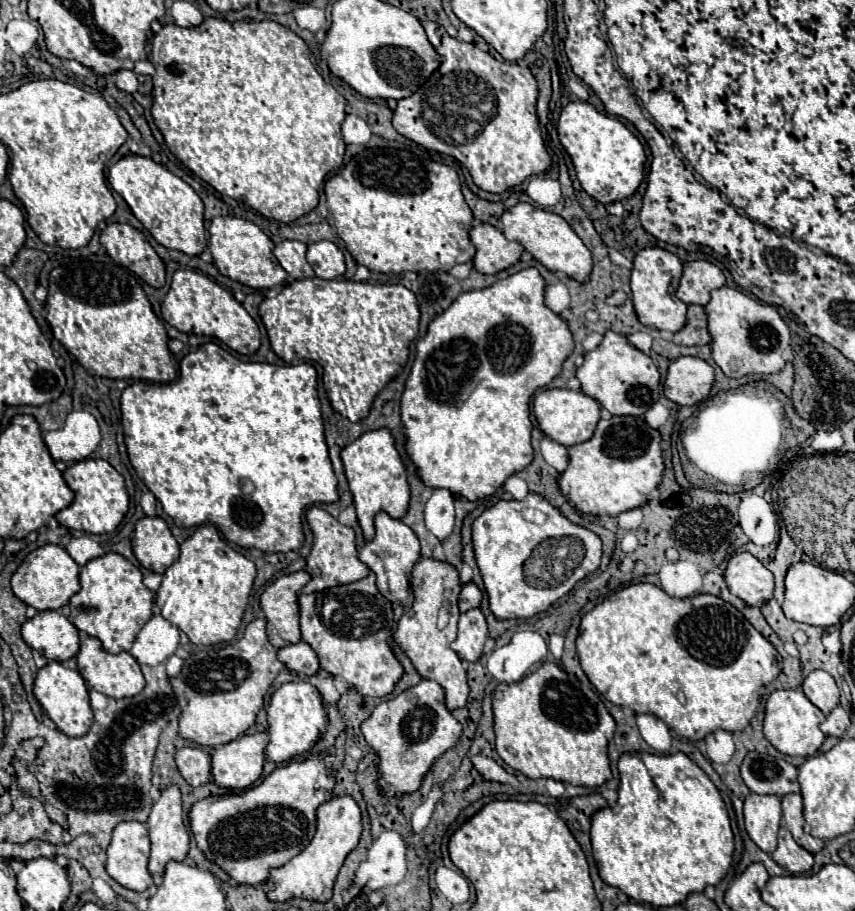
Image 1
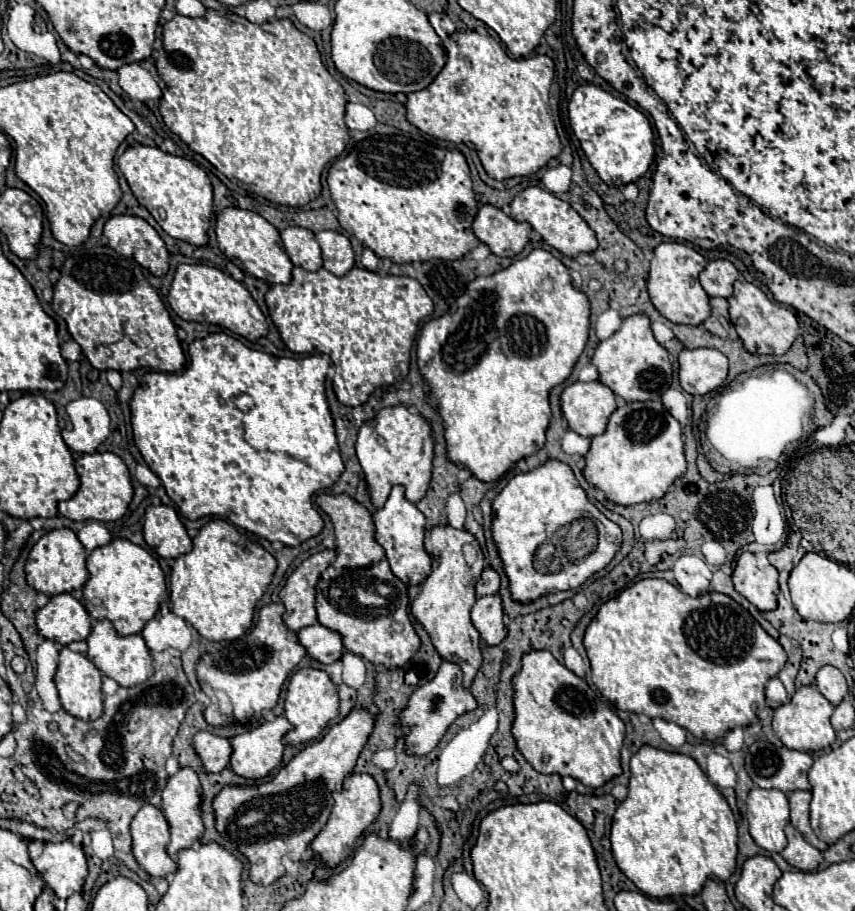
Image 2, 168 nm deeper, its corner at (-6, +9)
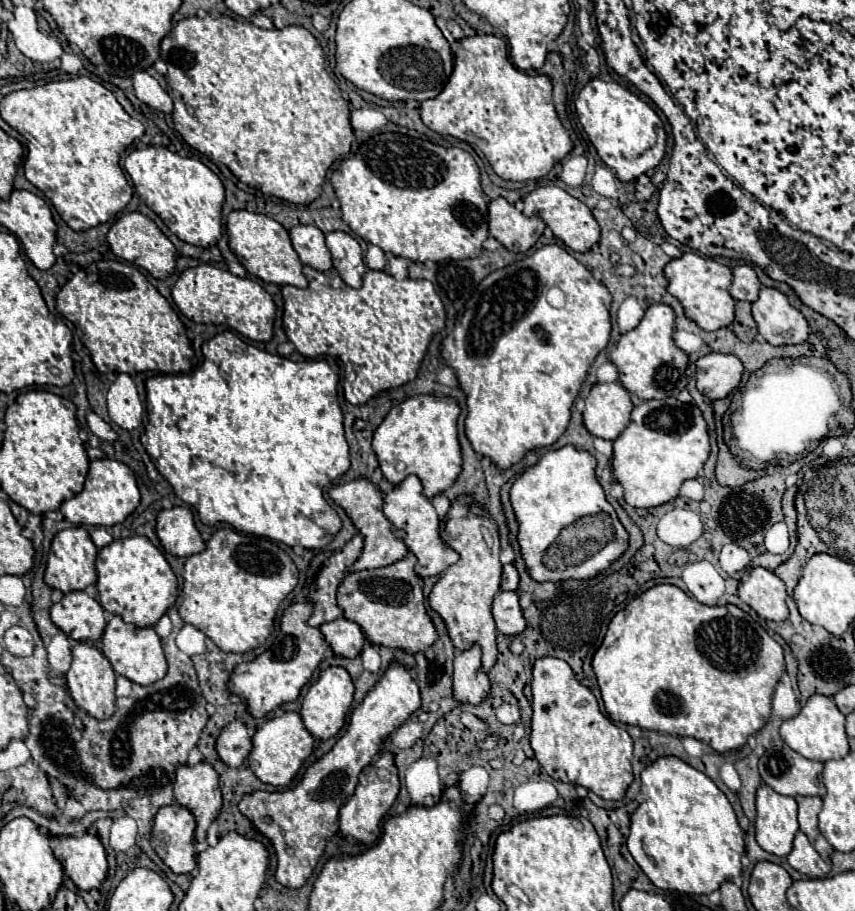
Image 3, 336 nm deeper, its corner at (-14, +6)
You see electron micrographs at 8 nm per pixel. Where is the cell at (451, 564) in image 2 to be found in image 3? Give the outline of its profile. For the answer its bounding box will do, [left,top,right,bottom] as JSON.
[428,497,502,671]

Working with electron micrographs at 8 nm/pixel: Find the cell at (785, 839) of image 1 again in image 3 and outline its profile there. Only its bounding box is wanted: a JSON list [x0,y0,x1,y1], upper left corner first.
[788,831,830,877]

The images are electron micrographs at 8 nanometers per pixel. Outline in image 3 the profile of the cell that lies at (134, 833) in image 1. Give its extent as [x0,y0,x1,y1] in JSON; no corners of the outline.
[150,805,196,875]

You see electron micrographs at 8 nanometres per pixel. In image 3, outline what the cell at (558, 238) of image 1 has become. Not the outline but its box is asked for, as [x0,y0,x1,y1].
[524,185,600,251]

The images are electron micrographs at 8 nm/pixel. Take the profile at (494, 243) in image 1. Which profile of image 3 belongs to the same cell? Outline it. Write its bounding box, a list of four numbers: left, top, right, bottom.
[490,197,544,253]

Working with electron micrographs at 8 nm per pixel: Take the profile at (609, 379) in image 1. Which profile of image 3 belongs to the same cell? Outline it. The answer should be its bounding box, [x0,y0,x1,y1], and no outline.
[610,305,688,401]

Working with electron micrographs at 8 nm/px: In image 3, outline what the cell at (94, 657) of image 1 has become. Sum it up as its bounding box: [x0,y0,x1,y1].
[102,617,166,685]

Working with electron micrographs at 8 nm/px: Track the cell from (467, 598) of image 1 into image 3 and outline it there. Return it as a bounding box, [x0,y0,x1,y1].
[500,565,518,591]

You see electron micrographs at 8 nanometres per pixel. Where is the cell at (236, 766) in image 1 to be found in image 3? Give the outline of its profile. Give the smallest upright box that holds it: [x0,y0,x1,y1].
[248,711,314,787]

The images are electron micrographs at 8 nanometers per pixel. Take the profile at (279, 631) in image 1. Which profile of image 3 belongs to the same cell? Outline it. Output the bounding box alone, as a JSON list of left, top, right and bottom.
[308,539,362,627]

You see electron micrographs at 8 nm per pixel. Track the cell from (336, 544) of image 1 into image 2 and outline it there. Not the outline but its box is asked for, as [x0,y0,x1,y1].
[316,492,384,580]

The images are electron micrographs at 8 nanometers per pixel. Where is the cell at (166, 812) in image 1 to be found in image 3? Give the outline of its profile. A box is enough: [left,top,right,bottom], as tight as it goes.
[174,761,222,843]

